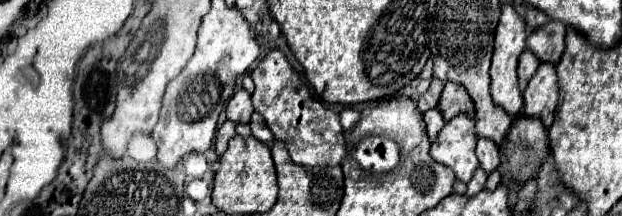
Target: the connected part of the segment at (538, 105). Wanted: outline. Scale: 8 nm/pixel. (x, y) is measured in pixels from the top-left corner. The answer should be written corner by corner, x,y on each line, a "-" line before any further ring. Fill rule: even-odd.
542,63
538,67
538,71
534,73
534,77
530,79
526,91
524,91
524,113
528,117
540,119
546,127
550,127
552,121
554,121
556,105
558,105
558,75
556,75
556,67
552,63

